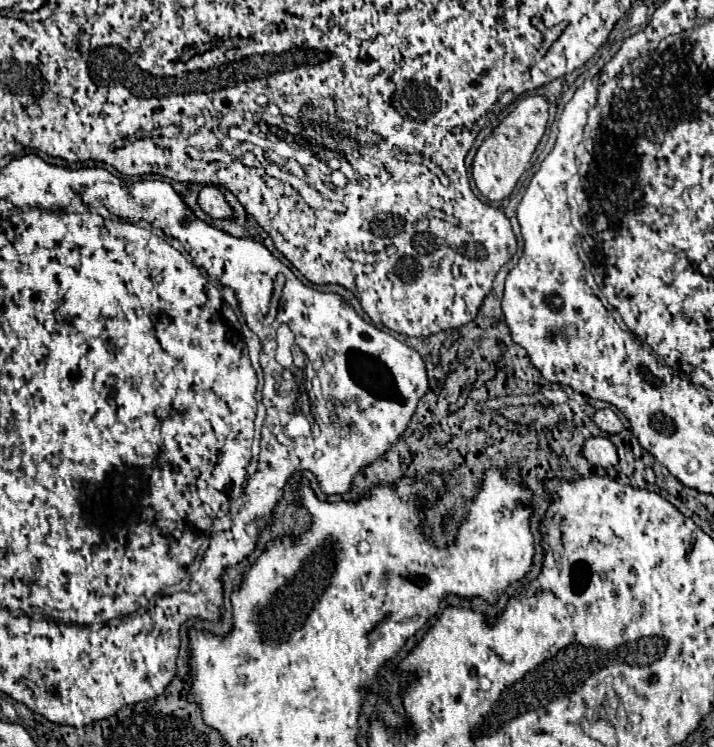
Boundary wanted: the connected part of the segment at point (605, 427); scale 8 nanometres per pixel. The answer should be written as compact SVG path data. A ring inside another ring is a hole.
M605 408L605 410L597 410L595 416L593 416L597 428L605 434L619 434L623 430L623 422L619 420L619 416L611 410L611 408Z

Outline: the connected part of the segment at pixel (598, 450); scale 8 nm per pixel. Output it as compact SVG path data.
M605 436L587 438L583 444L581 454L587 458L591 466L615 466L617 464L617 450L615 444Z

